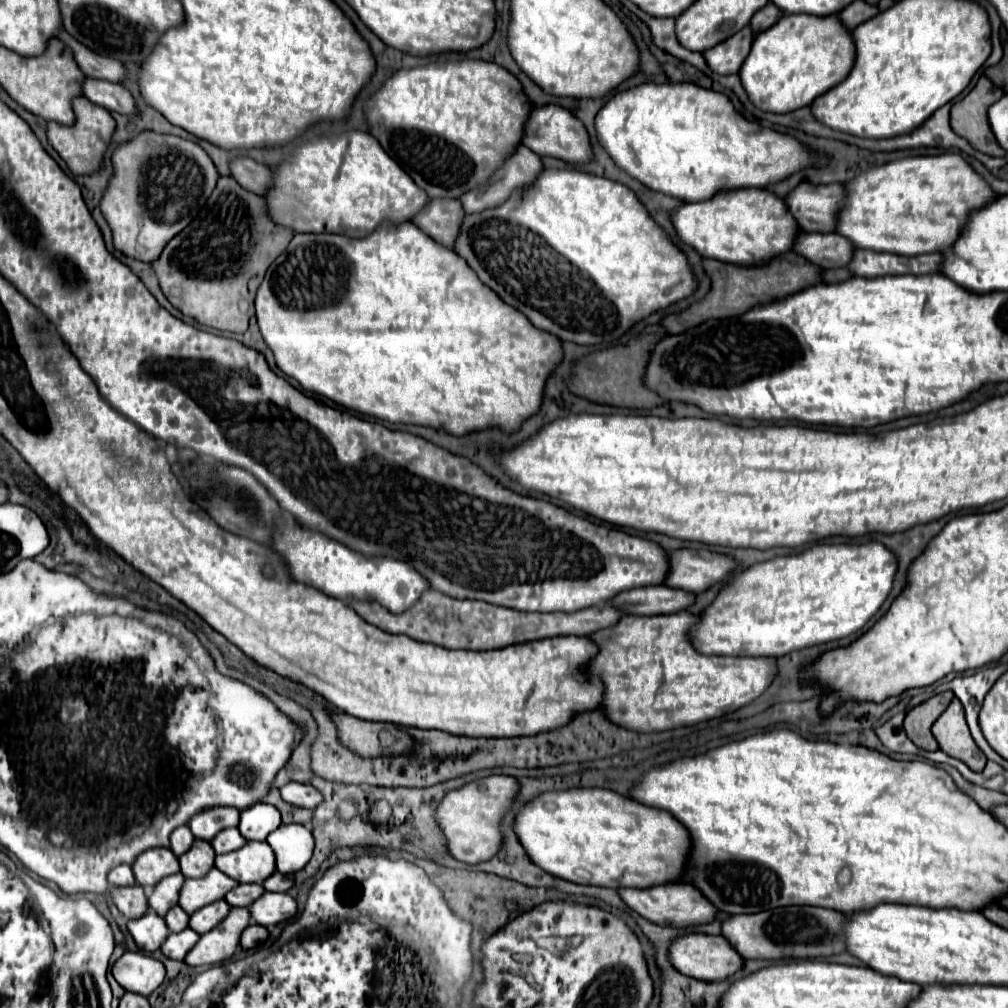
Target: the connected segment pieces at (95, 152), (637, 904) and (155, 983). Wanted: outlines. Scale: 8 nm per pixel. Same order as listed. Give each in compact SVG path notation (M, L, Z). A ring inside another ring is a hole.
M84 96L76 98L72 104L74 104L74 114L76 114L76 124L74 126L60 126L54 122L48 122L48 140L74 176L94 174L102 168L104 152L112 140L112 134L116 130L116 122L106 108L92 104Z
M664 884L664 886L646 888L646 890L620 888L618 892L632 910L636 910L640 916L648 918L650 922L658 926L674 926L674 928L700 926L700 924L710 924L718 914L718 908L708 898L704 898L700 890L696 890L690 884Z
M126 952L114 966L112 976L116 982L128 990L142 996L150 996L164 980L164 964L142 952Z

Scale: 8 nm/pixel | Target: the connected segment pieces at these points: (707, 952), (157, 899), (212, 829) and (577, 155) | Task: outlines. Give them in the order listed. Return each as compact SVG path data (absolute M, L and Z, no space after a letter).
M686 934L680 936L670 946L670 960L672 964L686 976L706 982L722 982L728 980L744 966L744 958L732 948L732 944L722 936L708 936L708 934Z
M172 874L164 878L162 882L158 882L158 886L152 890L152 894L148 896L148 904L158 916L164 918L166 912L178 904L178 894L180 894L184 880L186 878L182 874Z
M212 808L196 814L190 820L190 830L198 840L210 842L220 830L234 828L240 822L240 812L236 808Z
M534 106L530 112L530 118L526 122L526 130L524 130L524 146L528 146L530 150L534 150L540 156L554 156L560 158L568 164L586 164L594 160L594 152L592 152L592 144L590 144L590 136L584 128L584 124L566 108L562 106Z

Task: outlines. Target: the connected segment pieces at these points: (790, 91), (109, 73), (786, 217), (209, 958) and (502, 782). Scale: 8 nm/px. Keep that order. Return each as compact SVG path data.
M786 14L772 28L760 32L752 44L744 66L740 68L742 86L746 88L754 106L764 112L792 112L804 106L810 106L820 94L828 92L832 86L840 84L852 70L852 62L856 58L852 32L848 32L838 16L828 18L812 18L808 14Z
M60 30L58 38L64 40L74 50L74 58L76 58L80 70L88 78L108 80L108 82L116 82L116 84L122 84L126 80L126 68L122 62L116 62L114 58L104 58L100 54L92 54L92 50L88 50L86 46L80 46L80 42L76 42L64 30Z
M760 188L718 192L710 200L684 204L674 210L672 222L678 236L702 256L738 266L766 264L774 256L792 250L792 242L796 242L796 234L800 234L796 220L788 206L784 206L784 198Z
M232 908L228 918L220 926L216 926L216 930L200 936L200 942L188 952L188 958L184 962L188 966L206 966L232 958L236 948L240 946L244 928L248 928L250 924L252 916L248 908Z
M488 776L470 782L460 790L448 792L448 796L438 806L436 818L448 838L450 854L466 864L480 864L488 858L494 858L502 848L500 822L510 810L518 792L520 782L512 776Z

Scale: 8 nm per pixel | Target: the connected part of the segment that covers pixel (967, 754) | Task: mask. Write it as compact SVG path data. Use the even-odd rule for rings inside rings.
M954 698L950 706L944 710L944 714L936 720L936 724L932 726L932 734L938 740L942 752L962 760L974 772L984 770L986 756L970 736L970 730L964 718L964 708L958 698Z

